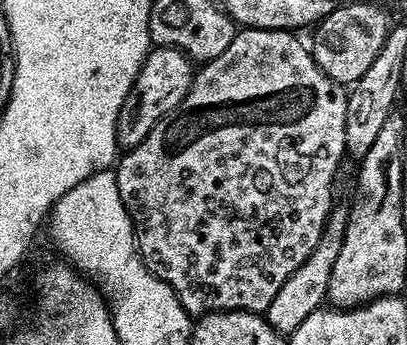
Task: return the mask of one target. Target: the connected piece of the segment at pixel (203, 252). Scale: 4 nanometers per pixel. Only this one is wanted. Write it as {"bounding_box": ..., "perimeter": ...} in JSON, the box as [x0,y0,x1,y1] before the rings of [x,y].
{"bounding_box":[116,28,347,315],"perimeter":[[[243,28],[241,31],[235,32],[232,43],[228,43],[228,48],[220,51],[220,55],[216,55],[216,59],[205,62],[195,72],[194,82],[188,91],[188,95],[184,95],[184,99],[180,99],[180,103],[172,111],[168,111],[161,117],[152,127],[152,131],[148,131],[148,135],[139,145],[133,146],[129,151],[121,154],[120,160],[116,165],[116,172],[119,185],[120,199],[123,200],[124,207],[132,219],[134,224],[134,239],[138,243],[138,253],[142,256],[142,262],[146,264],[147,269],[154,273],[164,283],[168,283],[174,289],[174,293],[180,299],[180,303],[185,307],[186,312],[191,315],[201,315],[204,313],[216,313],[228,309],[242,309],[245,313],[262,313],[272,303],[272,299],[276,299],[276,291],[280,291],[280,287],[284,287],[284,283],[288,279],[288,275],[292,275],[292,271],[296,271],[308,259],[308,255],[312,255],[312,251],[316,247],[316,243],[322,238],[322,230],[326,227],[326,218],[332,212],[330,205],[330,196],[334,193],[334,176],[338,173],[338,164],[342,161],[342,156],[347,156],[345,145],[345,109],[347,90],[343,86],[338,85],[332,79],[328,79],[328,75],[324,75],[324,71],[318,69],[318,64],[314,61],[313,52],[309,48],[298,49],[298,45],[294,45],[293,32],[284,29],[248,29]]]}

